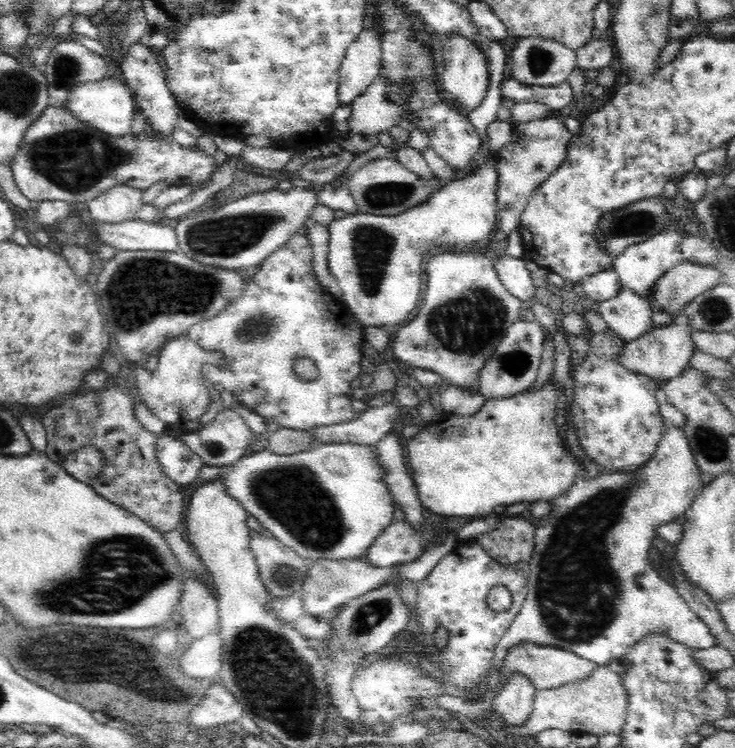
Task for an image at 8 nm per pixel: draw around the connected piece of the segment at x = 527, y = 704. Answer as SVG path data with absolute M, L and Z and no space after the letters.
M513 673L508 684L497 694L493 702L493 710L502 715L505 726L524 726L533 712L534 685L530 679Z

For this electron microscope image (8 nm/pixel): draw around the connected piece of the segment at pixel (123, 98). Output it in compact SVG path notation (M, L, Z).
M106 76L92 82L82 82L67 90L66 108L78 120L87 123L96 130L112 136L122 136L131 129L132 119L137 113L135 98L121 77Z

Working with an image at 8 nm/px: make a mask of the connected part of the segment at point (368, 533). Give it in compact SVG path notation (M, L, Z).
M350 443L320 444L308 451L290 455L253 452L250 456L240 457L225 476L225 492L239 502L248 515L254 516L278 542L307 561L362 558L384 528L396 520L396 506L388 485L382 479L384 467L380 465L378 455L374 445Z

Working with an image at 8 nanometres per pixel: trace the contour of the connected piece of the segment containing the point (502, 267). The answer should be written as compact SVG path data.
M525 255L522 257L497 256L494 267L498 273L498 279L504 283L508 292L520 298L527 304L533 303L536 297L536 286L532 282L530 270L526 266Z

